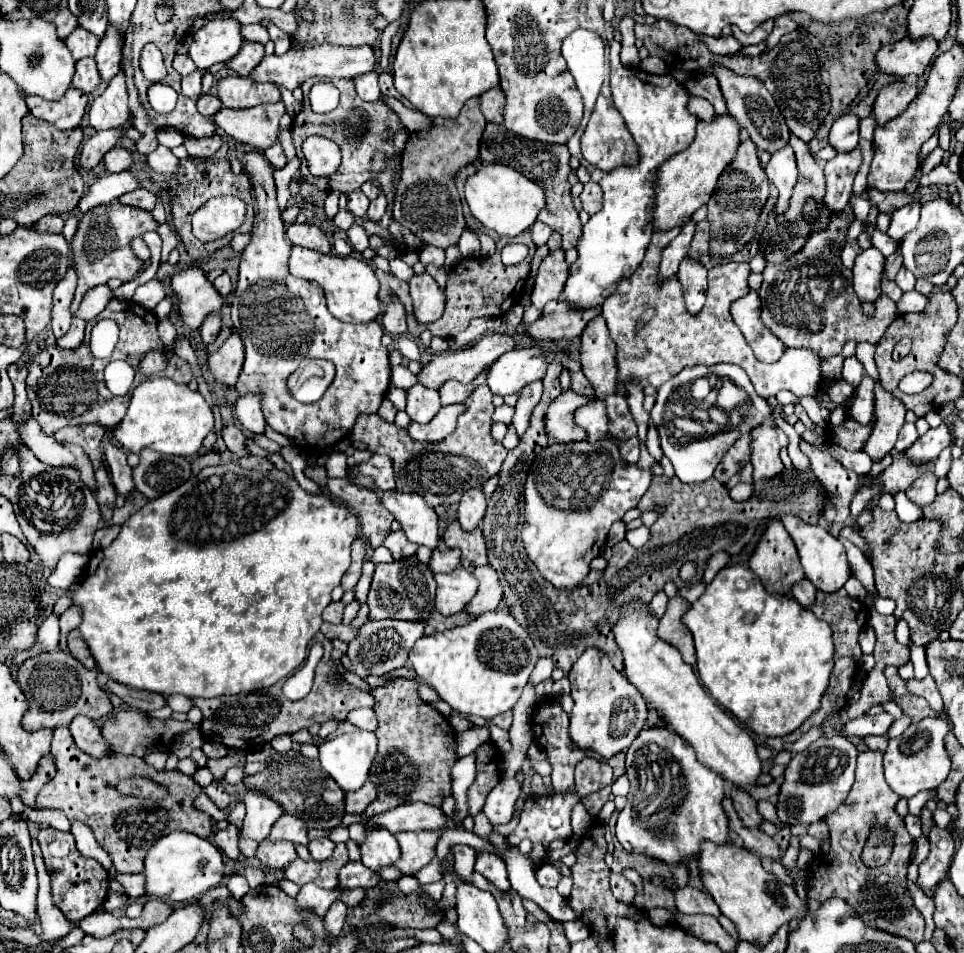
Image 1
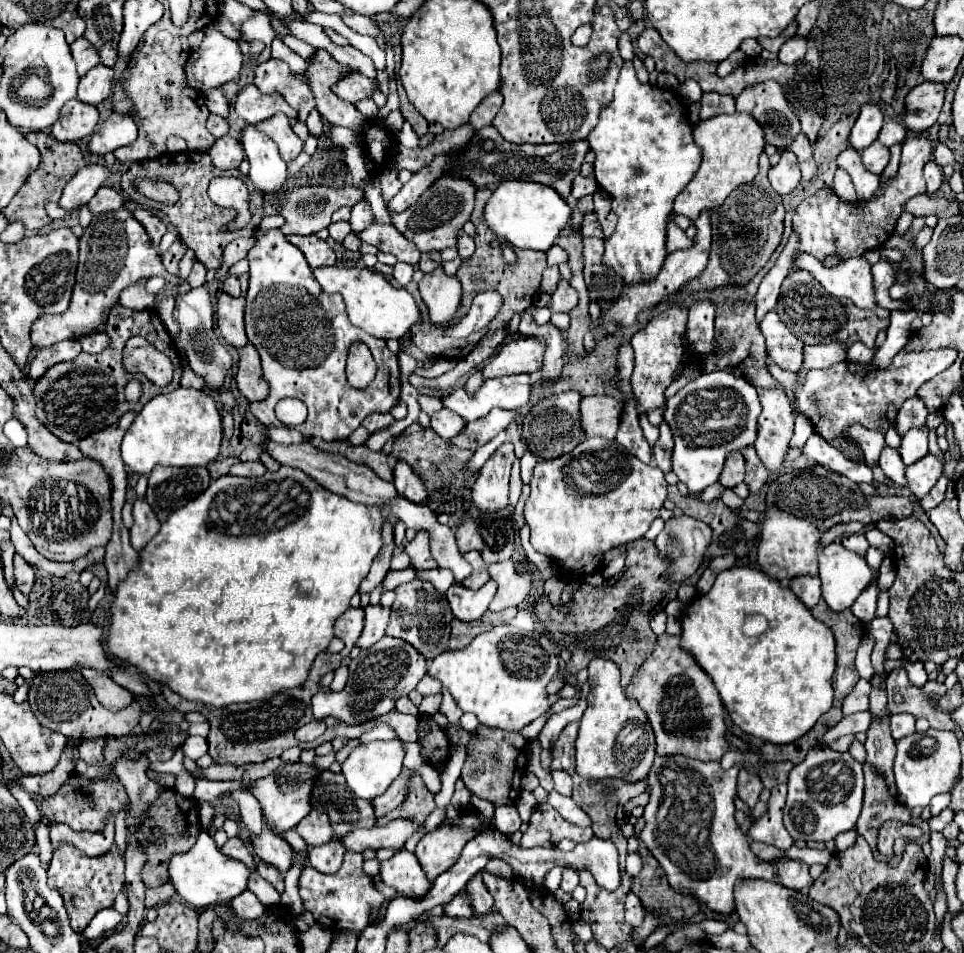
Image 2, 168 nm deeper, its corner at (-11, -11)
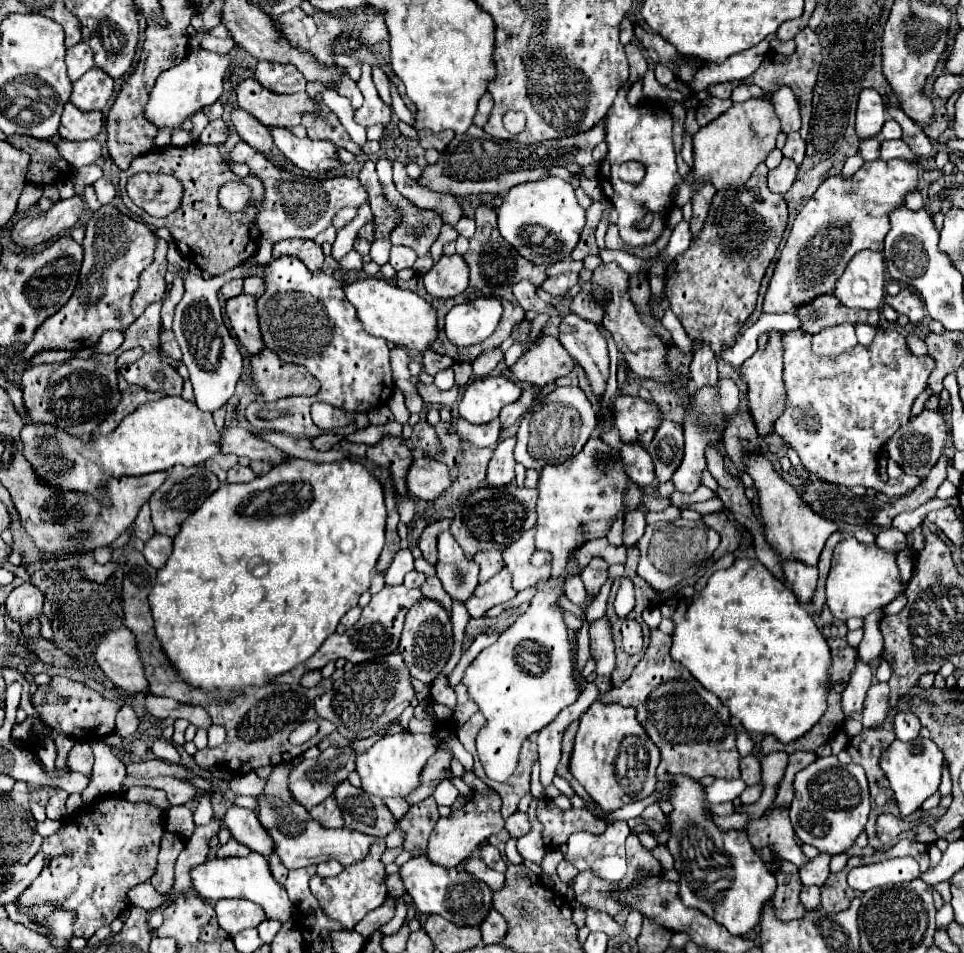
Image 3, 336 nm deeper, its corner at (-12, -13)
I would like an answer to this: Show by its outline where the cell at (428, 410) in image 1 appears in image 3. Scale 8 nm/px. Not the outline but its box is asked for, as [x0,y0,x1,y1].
[456,417,502,447]

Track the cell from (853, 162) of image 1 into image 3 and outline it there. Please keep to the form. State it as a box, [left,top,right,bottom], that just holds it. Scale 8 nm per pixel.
[880,139,920,163]

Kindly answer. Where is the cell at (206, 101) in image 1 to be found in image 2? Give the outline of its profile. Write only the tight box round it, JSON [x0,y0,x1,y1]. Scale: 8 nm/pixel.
[207,115,229,137]

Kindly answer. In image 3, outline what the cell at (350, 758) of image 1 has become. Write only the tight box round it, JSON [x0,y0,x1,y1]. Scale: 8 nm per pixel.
[356,731,436,799]

